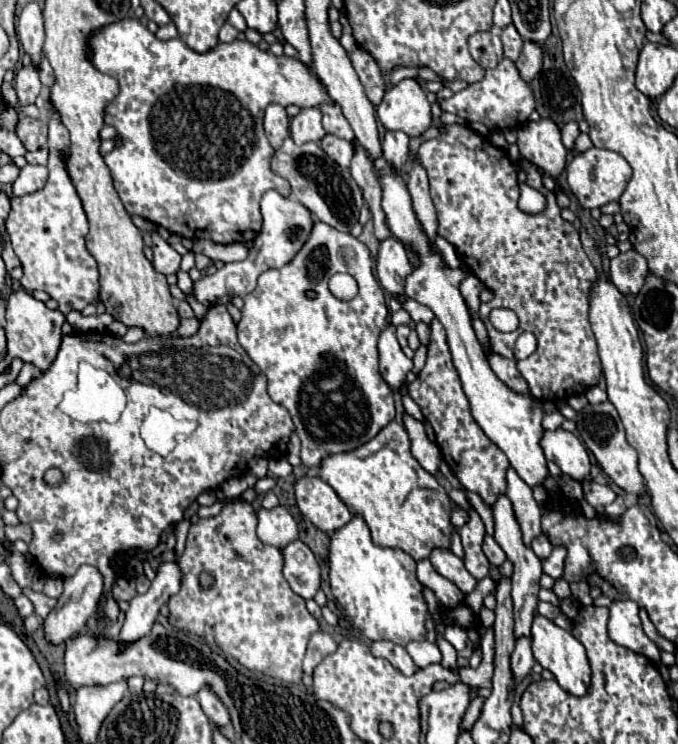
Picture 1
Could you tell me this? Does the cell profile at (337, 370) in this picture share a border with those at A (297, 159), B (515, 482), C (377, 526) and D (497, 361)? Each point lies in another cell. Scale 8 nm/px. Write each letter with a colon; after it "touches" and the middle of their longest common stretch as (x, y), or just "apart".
A: touches (332, 226)
B: apart
C: touches (356, 446)
D: apart

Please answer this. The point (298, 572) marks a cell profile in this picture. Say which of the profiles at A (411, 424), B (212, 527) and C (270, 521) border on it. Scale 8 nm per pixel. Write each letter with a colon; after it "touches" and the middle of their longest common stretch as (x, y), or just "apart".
A: apart
B: touches (286, 579)
C: touches (290, 541)

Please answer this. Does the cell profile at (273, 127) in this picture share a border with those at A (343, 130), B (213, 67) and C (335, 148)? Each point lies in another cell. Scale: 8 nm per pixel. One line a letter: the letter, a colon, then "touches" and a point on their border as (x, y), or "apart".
A: apart
B: touches (263, 123)
C: apart

